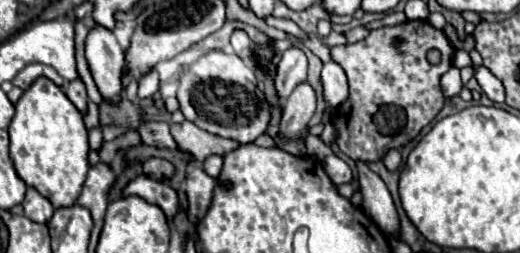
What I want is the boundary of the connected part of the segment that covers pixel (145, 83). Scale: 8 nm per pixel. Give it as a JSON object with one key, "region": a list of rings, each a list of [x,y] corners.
{"region":[[[150,70],[146,76],[140,78],[138,82],[138,98],[150,98],[156,94],[158,90],[158,72],[156,70]]]}

